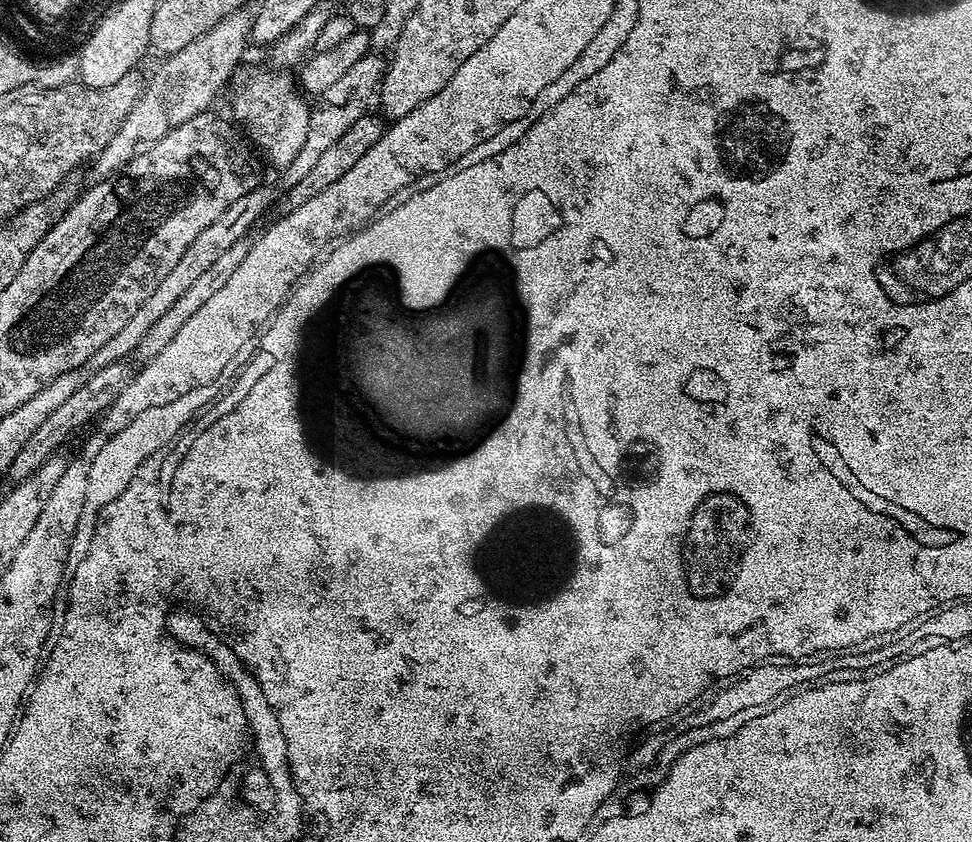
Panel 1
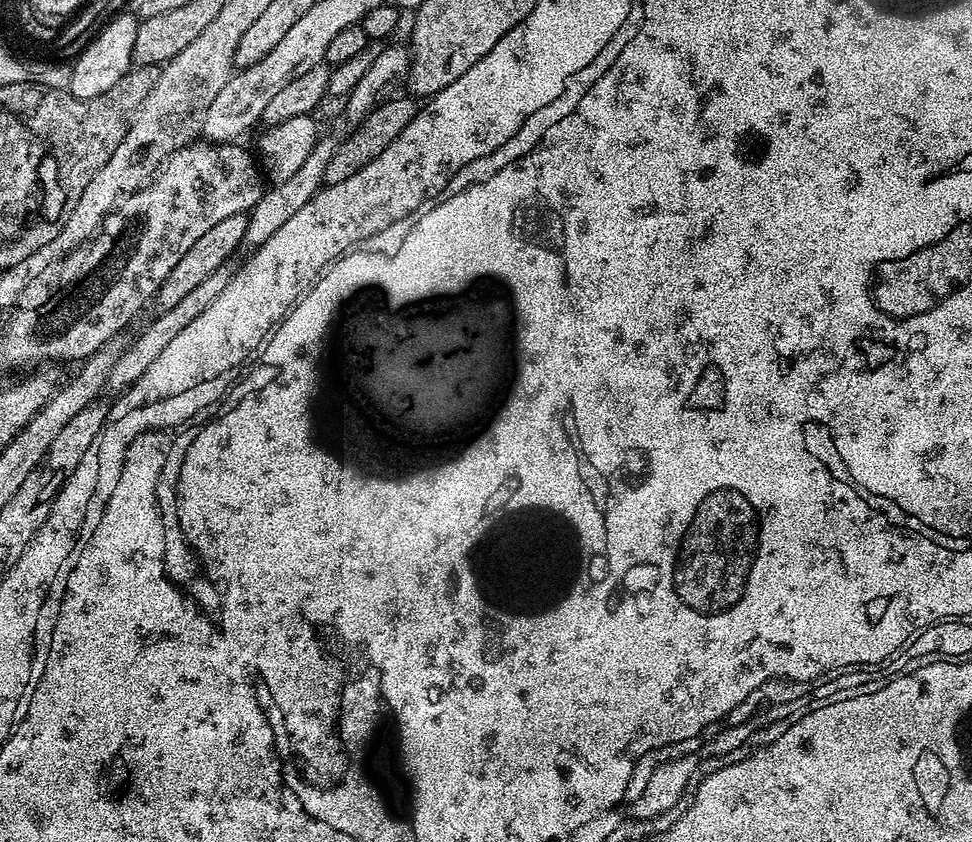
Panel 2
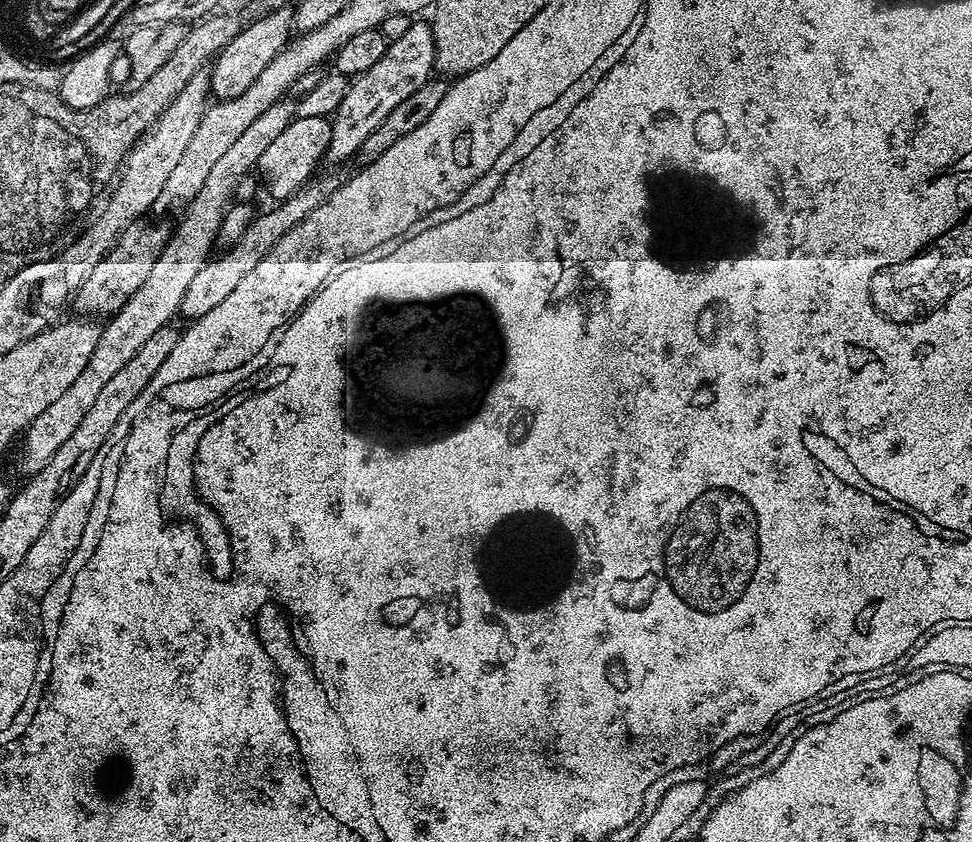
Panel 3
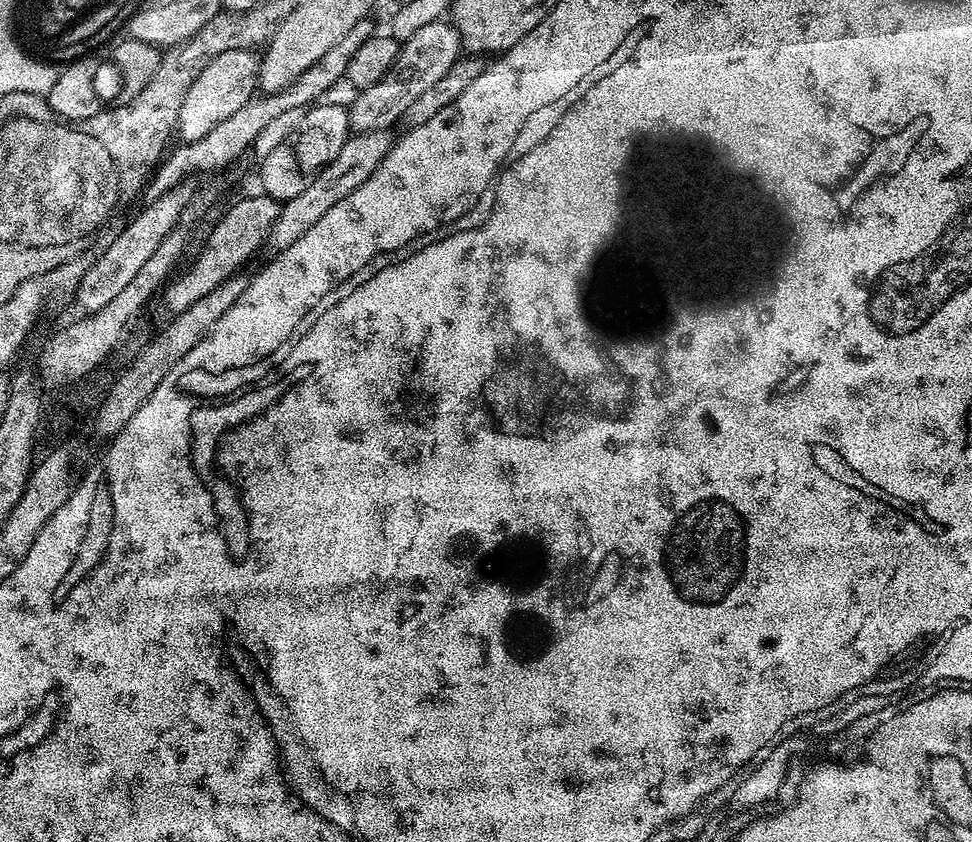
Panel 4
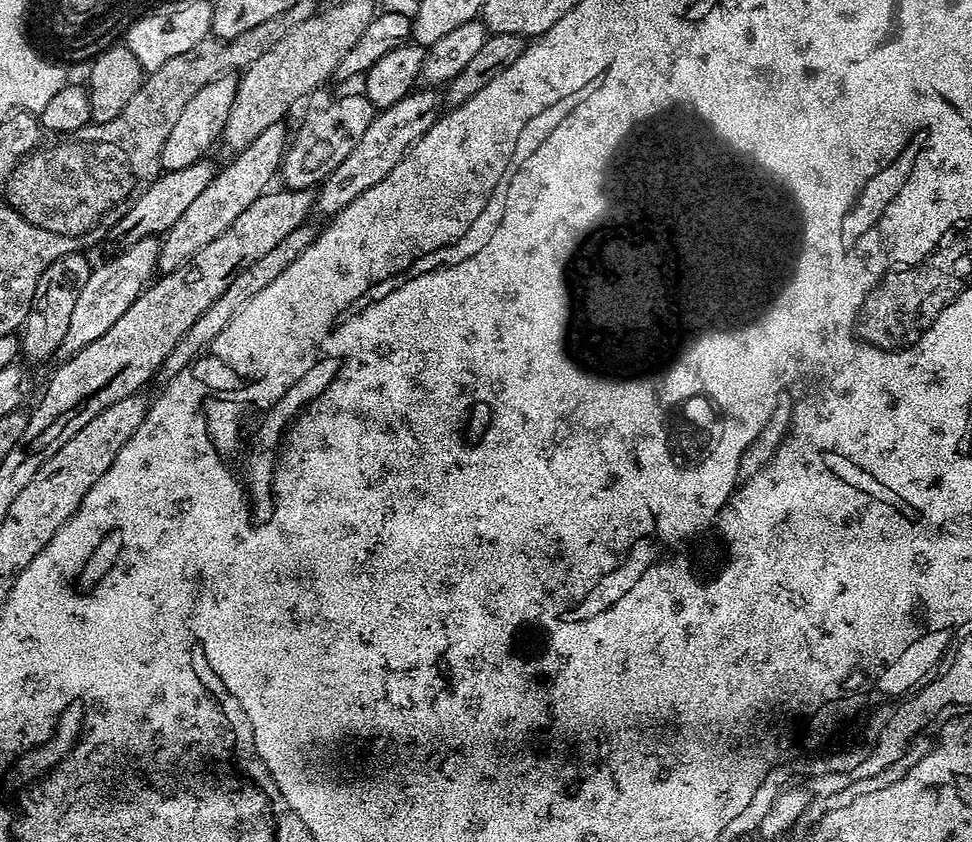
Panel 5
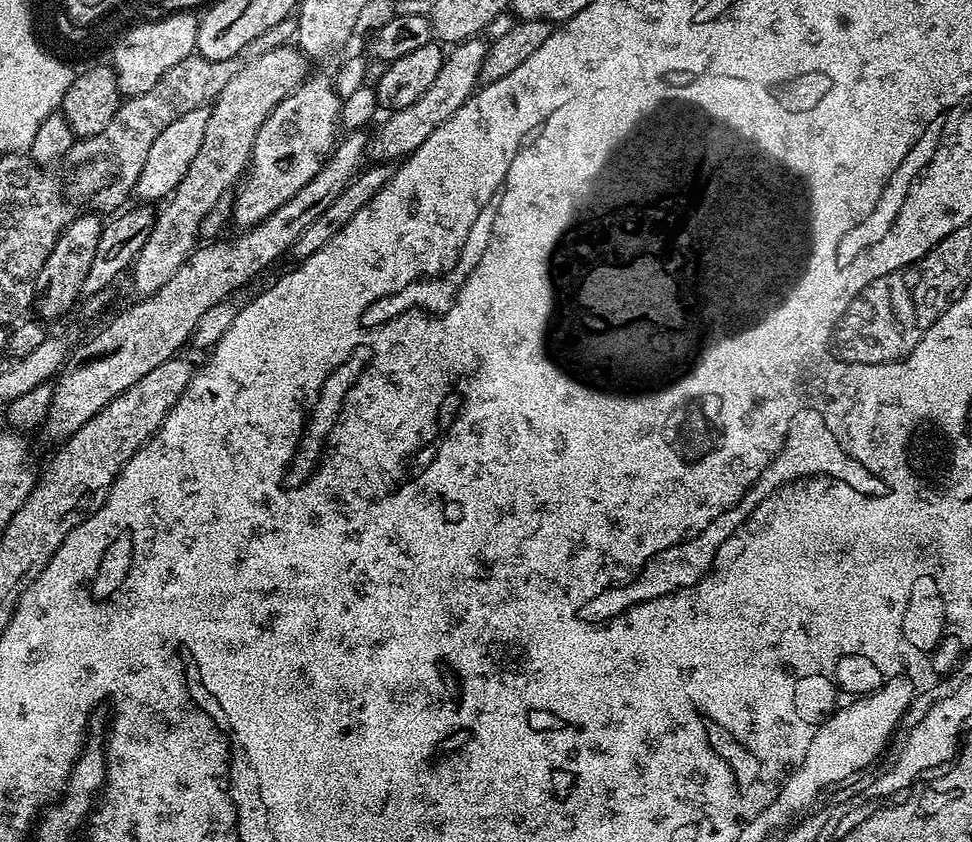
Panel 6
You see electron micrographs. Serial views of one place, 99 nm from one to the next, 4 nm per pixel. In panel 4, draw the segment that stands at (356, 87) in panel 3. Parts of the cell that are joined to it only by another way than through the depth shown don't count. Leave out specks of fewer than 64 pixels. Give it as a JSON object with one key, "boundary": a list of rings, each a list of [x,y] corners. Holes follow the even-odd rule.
{"boundary":[[[439,19],[416,30],[407,41],[401,43],[396,60],[387,74],[372,86],[361,89],[352,104],[349,104],[350,130],[357,133],[391,129],[390,126],[399,121],[407,107],[450,70],[461,52],[460,35],[449,21]]]}

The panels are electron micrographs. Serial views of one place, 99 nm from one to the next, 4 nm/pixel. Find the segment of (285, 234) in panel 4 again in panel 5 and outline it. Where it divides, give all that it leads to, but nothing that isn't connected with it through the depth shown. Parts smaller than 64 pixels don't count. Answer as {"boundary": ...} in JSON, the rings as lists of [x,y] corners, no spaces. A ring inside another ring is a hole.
{"boundary":[[[424,86],[421,92],[412,90],[389,108],[379,109],[375,113],[354,148],[319,185],[318,210],[320,206],[324,218],[331,218],[341,212],[347,204],[354,202],[354,198],[358,198],[358,194],[370,190],[370,186],[378,186],[378,182],[382,182],[382,178],[386,178],[386,174],[394,170],[394,166],[412,147],[413,142],[423,132],[430,130],[430,126],[438,118],[436,96],[431,90],[433,89],[428,86]]]}

